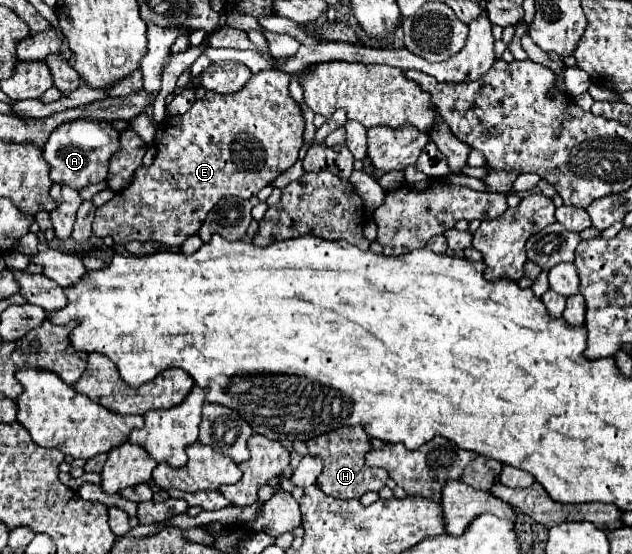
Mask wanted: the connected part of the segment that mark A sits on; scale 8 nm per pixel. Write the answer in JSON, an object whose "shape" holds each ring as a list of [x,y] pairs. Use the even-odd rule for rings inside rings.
{"shape":[[[79,120],[79,126],[73,130],[73,122],[59,124],[45,148],[45,160],[51,166],[51,180],[57,184],[67,184],[71,188],[85,188],[89,184],[101,182],[107,178],[109,172],[109,158],[119,150],[119,132],[109,122],[97,122],[97,120]]]}

